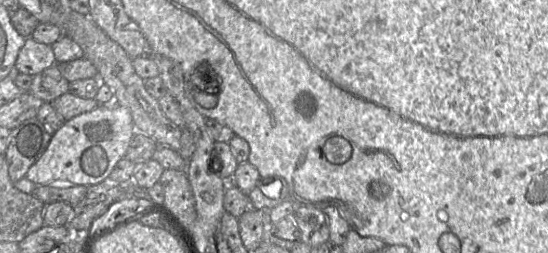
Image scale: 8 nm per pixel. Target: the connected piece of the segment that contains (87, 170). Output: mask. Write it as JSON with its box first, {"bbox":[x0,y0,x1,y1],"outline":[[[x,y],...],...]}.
{"bbox":[26,101,136,186],"outline":[[[116,101],[99,104],[89,112],[81,113],[53,131],[51,141],[42,157],[32,165],[26,178],[38,185],[92,186],[108,178],[122,159],[136,130],[130,111]]]}

